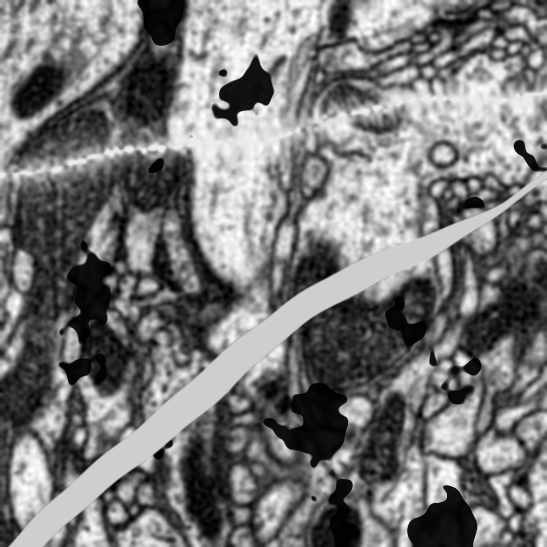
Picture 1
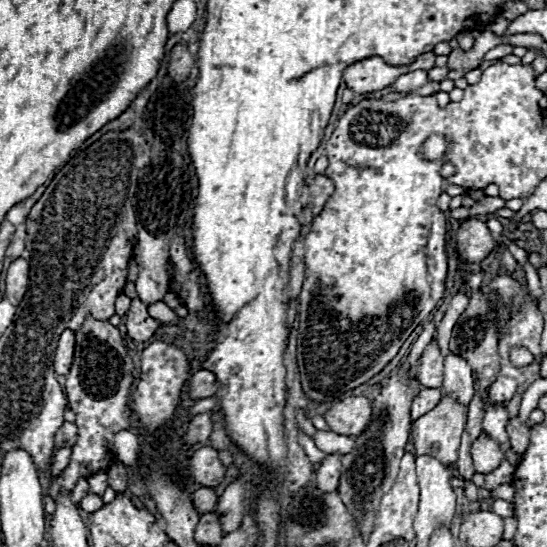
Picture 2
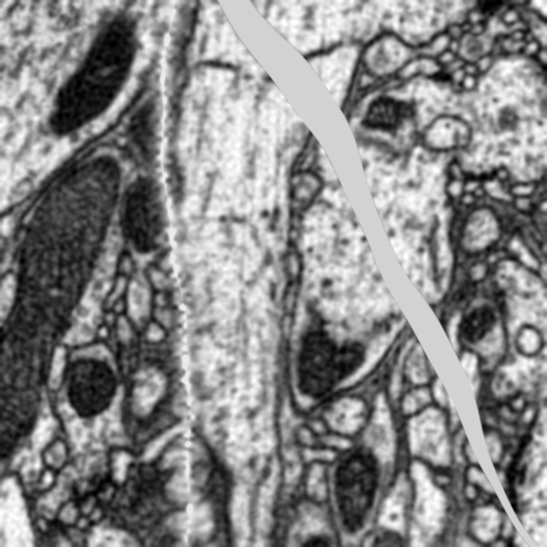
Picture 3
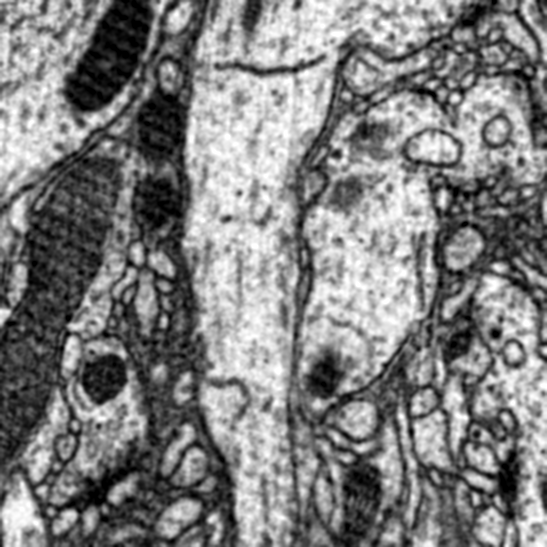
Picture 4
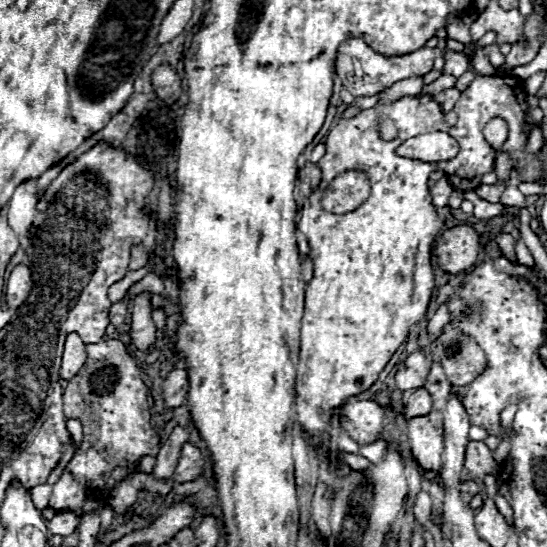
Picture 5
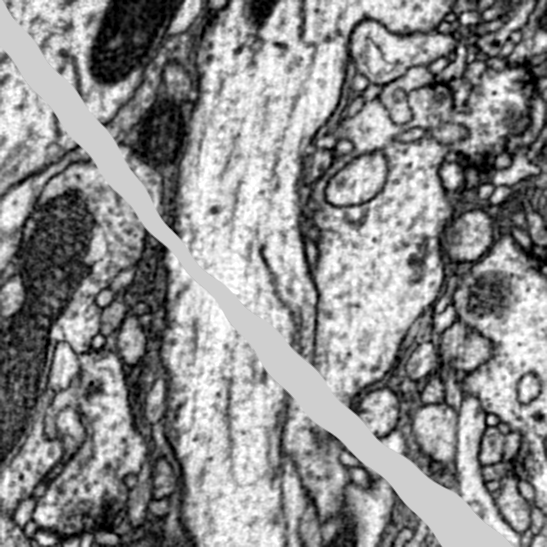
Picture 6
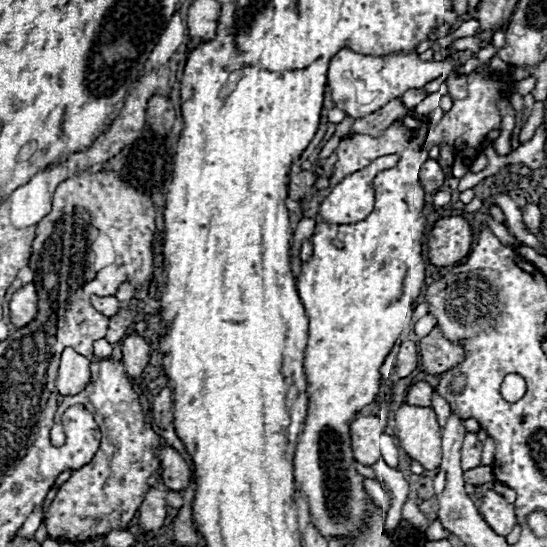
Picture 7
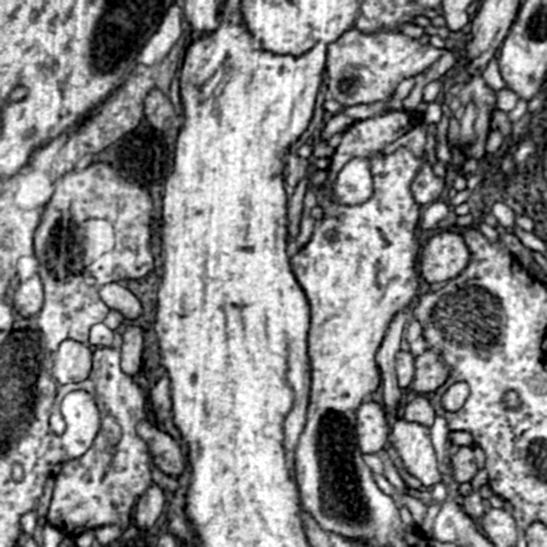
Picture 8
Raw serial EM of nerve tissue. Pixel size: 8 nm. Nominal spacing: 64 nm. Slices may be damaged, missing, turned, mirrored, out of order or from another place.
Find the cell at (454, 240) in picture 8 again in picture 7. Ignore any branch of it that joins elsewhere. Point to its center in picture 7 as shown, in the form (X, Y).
(449, 242)

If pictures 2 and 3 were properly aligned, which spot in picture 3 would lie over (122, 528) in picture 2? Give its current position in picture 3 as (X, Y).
(109, 542)

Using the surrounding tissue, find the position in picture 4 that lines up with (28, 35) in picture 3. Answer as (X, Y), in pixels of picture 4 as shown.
(38, 22)

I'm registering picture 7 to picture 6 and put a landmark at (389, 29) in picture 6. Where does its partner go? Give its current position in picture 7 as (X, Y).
(370, 58)

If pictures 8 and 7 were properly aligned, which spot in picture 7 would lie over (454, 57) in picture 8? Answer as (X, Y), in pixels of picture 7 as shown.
(455, 44)

